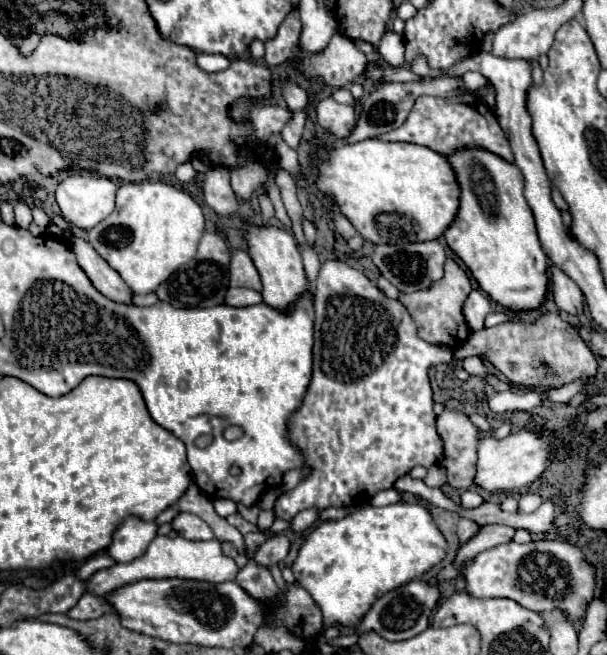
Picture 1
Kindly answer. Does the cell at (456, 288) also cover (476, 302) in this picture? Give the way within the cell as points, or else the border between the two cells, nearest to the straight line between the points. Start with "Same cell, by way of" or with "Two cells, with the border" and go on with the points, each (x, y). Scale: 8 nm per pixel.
Two cells, with the border (471, 334), (469, 326), (464, 318), (463, 306), (474, 287)

